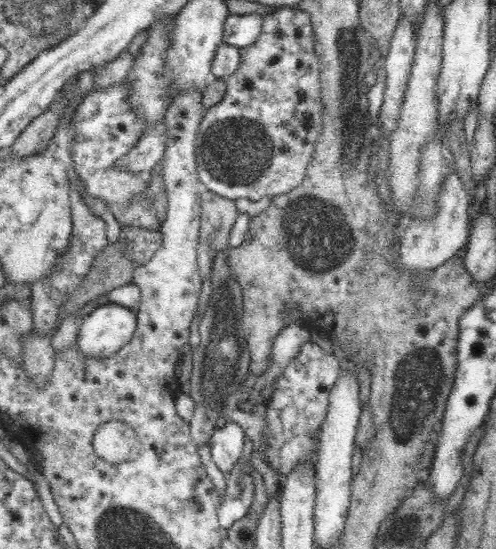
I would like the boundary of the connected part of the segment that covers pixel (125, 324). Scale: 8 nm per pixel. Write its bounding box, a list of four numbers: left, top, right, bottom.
[76,302,138,358]

